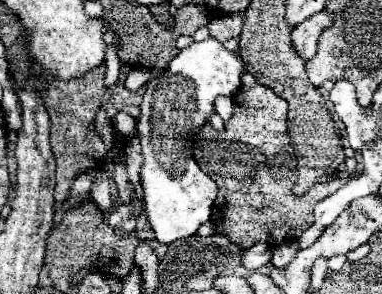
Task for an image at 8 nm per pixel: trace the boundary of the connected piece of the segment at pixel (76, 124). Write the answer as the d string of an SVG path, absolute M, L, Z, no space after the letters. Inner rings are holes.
M99 65L99 69L91 69L91 73L85 73L83 77L77 77L71 81L53 79L49 83L49 89L43 93L43 101L45 101L45 107L51 117L51 149L53 149L55 161L57 161L55 201L63 201L63 197L67 197L67 193L71 189L71 181L79 173L83 173L87 169L101 169L105 157L107 155L111 157L111 153L107 153L107 147L103 145L103 139L97 135L95 125L93 125L99 107L105 107L109 117L113 117L117 111L127 111L135 119L139 117L143 89L131 93L123 87L123 81L129 71L131 71L131 67L123 65L117 85L111 89L105 89L105 85L103 85L105 65Z

